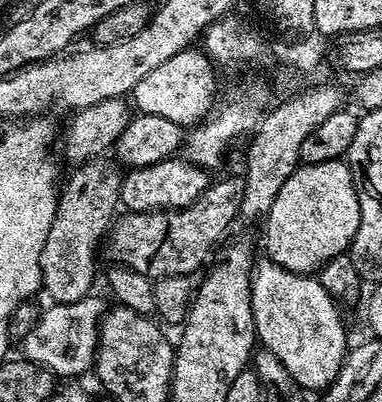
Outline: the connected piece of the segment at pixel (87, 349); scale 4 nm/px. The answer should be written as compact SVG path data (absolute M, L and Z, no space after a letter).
M94 294L67 304L51 303L50 309L39 315L36 326L27 336L21 337L21 355L33 364L53 372L55 377L78 378L81 372L89 373L94 366L94 355L98 352L98 325L104 315L104 307Z

